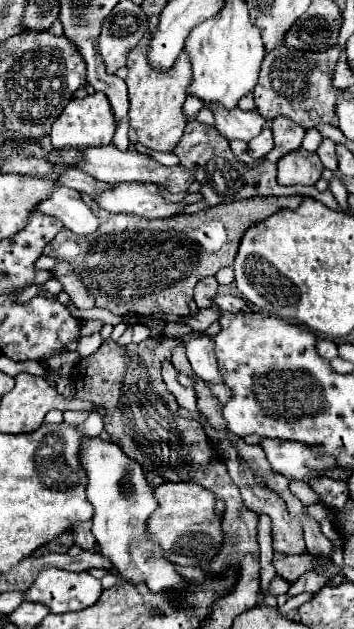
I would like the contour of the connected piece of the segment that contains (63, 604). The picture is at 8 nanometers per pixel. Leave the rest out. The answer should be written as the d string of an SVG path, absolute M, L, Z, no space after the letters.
M42 567L36 581L24 591L24 601L42 603L50 613L80 611L98 601L102 585L90 573L72 573L60 567Z

